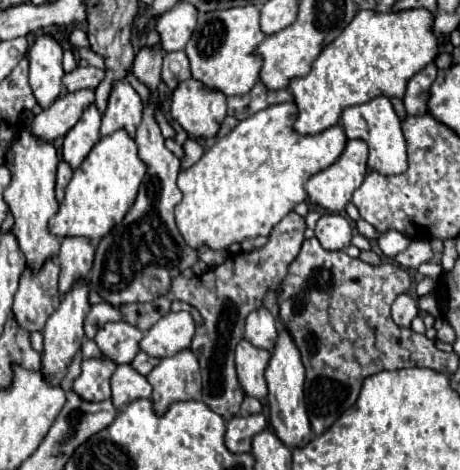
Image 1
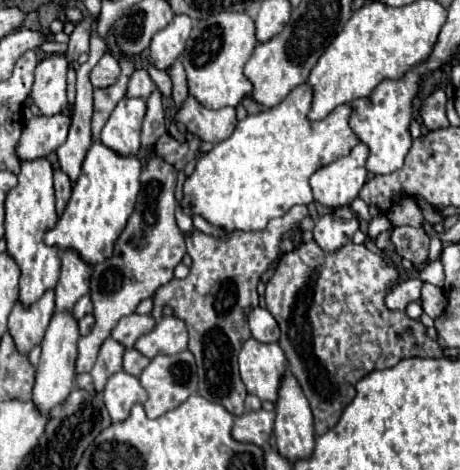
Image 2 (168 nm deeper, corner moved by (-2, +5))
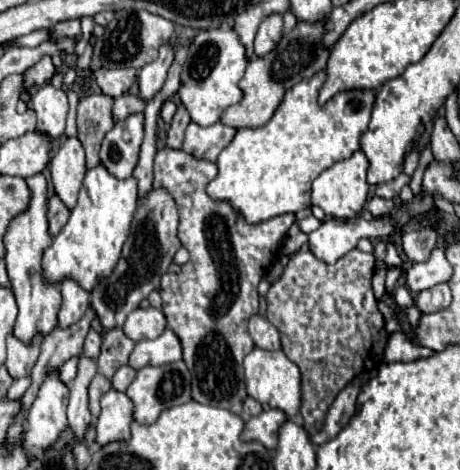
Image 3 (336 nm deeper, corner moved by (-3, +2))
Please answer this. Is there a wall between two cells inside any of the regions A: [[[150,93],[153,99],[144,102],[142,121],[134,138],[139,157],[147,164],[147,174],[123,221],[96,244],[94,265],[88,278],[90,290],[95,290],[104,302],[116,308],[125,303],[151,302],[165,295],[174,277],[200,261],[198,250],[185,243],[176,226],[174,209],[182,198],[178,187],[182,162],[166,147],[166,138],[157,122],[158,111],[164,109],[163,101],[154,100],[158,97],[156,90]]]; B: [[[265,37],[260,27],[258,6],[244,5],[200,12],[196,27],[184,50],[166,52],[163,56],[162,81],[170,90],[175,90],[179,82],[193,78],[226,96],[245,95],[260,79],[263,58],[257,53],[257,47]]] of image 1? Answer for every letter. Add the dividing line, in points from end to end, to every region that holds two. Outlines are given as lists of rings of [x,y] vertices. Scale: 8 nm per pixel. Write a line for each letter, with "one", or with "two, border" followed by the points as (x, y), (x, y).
A: one
B: two, border (184, 50), (188, 58), (192, 77)

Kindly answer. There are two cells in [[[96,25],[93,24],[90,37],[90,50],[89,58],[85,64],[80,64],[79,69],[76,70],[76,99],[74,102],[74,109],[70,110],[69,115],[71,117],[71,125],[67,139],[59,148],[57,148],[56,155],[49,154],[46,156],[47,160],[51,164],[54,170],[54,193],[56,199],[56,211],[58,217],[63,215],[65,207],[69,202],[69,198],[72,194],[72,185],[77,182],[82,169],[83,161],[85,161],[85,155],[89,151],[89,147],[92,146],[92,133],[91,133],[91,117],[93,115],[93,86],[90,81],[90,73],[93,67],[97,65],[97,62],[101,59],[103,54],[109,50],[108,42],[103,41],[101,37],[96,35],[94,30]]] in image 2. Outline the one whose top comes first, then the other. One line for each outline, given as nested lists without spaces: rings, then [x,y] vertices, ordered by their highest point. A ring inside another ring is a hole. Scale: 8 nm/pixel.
[[[93,24],[90,37],[90,50],[89,58],[85,64],[80,64],[79,69],[76,70],[76,99],[74,102],[74,109],[70,110],[69,115],[71,117],[71,125],[67,139],[59,148],[57,148],[56,155],[59,164],[64,174],[71,179],[72,185],[77,182],[82,169],[83,161],[85,161],[85,155],[89,151],[89,147],[92,146],[92,133],[91,133],[91,117],[93,115],[93,86],[90,81],[90,73],[93,67],[97,65],[97,62],[101,59],[103,54],[109,50],[108,42],[103,41],[101,37],[96,35],[94,30],[96,25]]]
[[[49,154],[46,158],[49,160],[54,170],[53,188],[56,199],[56,211],[58,217],[61,217],[72,194],[72,182],[71,179],[67,177],[67,174],[64,174],[61,168],[59,168],[57,156],[55,156],[55,154]]]

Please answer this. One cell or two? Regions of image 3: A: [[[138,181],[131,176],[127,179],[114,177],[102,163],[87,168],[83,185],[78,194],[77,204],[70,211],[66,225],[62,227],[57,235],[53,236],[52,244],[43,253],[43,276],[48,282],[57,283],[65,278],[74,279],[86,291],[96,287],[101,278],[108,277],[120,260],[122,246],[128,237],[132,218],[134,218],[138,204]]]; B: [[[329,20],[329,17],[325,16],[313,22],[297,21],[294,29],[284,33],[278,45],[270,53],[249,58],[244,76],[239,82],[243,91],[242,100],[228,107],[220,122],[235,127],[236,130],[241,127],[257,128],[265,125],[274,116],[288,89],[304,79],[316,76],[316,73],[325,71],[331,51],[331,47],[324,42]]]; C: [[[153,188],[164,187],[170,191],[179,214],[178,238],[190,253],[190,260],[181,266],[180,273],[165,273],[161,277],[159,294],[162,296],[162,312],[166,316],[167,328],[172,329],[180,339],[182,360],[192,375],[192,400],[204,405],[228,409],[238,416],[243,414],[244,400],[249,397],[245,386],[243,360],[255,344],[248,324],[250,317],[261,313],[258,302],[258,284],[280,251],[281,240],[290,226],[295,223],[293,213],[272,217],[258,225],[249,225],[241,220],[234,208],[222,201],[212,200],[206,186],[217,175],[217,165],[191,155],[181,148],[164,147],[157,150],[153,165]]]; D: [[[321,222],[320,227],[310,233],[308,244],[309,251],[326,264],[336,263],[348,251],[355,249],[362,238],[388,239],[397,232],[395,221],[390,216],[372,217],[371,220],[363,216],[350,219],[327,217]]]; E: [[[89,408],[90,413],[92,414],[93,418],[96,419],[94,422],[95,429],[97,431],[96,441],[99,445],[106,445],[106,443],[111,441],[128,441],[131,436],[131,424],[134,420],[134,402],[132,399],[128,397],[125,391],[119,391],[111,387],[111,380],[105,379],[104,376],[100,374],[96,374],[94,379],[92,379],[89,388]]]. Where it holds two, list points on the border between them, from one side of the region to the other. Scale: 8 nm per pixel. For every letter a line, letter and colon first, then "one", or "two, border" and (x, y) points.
A: one
B: one
C: one
D: one
E: two, border (111, 387), (99, 399), (100, 411), (95, 418)

